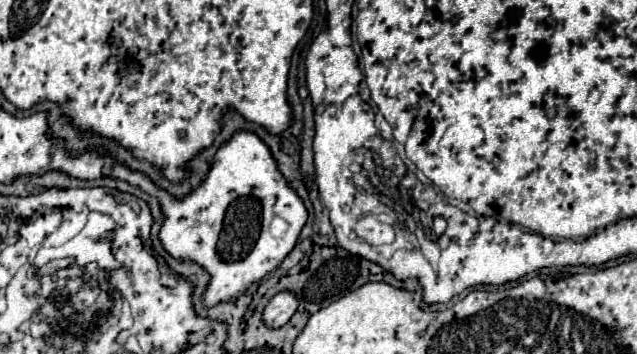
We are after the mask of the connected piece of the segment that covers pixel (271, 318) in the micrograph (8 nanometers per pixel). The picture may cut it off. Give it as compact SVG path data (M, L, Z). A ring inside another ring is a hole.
M282 291L278 295L274 295L270 299L270 303L264 307L264 313L262 313L262 321L268 325L268 327L282 327L290 321L290 317L296 313L298 309L298 301L292 293L288 291Z

